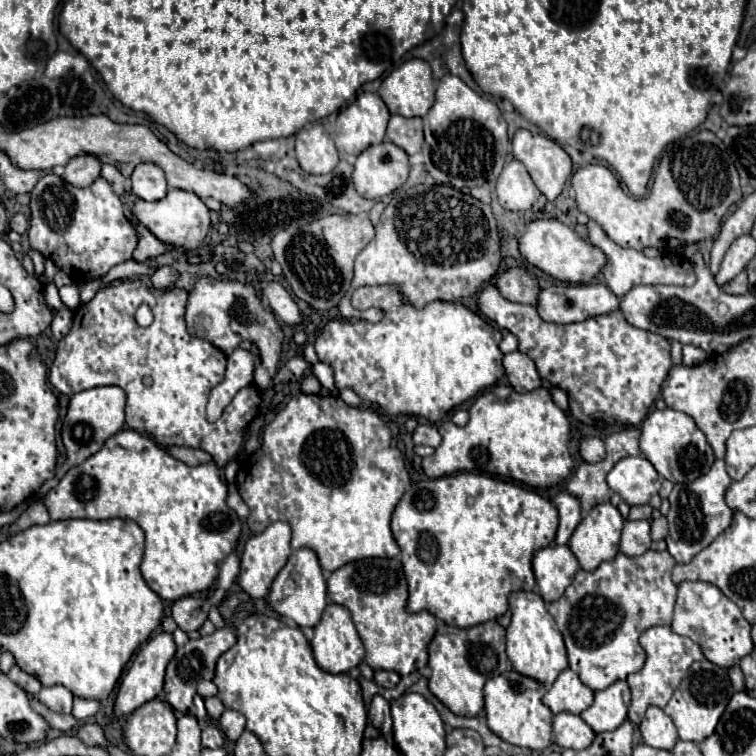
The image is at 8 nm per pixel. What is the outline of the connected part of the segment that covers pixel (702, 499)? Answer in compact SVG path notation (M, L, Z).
M717 460L711 470L689 484L675 484L673 492L669 494L671 510L667 514L669 520L669 534L665 538L669 554L677 560L677 564L691 562L703 548L707 548L719 534L727 530L733 520L733 510L725 502L725 492L731 486L731 478L725 472L725 462Z

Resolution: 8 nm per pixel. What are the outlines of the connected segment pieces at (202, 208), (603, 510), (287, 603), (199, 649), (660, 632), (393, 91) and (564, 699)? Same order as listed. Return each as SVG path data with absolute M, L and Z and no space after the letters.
M171 188L165 198L155 200L155 202L137 200L135 208L133 208L133 214L159 240L163 240L163 242L167 242L171 246L185 248L185 250L197 250L203 244L203 240L205 240L205 236L209 232L209 226L211 226L209 208L203 204L203 200L193 192L175 190L175 188Z
M609 502L589 510L569 542L569 548L583 570L593 572L601 562L617 556L623 522L619 510Z
M299 548L295 550L285 568L277 574L271 592L269 592L269 606L283 614L285 618L291 618L297 626L317 626L317 622L321 620L321 614L327 606L327 582L323 578L323 570L319 564L319 558L313 550L309 548Z
M223 626L217 628L213 634L209 636L201 636L197 640L189 640L183 648L177 648L175 656L171 658L169 666L167 666L167 674L165 674L165 700L181 714L185 714L191 704L193 704L193 696L195 696L195 686L199 680L211 680L215 674L215 664L217 658L229 650L229 646L233 646L237 642L237 630L235 626Z
M653 626L653 628L649 628L641 634L639 642L641 642L645 654L647 654L645 666L639 672L627 676L627 682L629 682L631 694L633 694L631 706L629 706L629 720L633 724L641 722L647 706L653 704L653 706L665 708L669 698L673 696L673 692L679 688L679 682L685 676L685 672L689 670L689 666L703 658L701 648L691 638L675 634L671 630L671 626Z
M411 58L395 68L381 84L379 96L391 114L425 116L435 102L435 82L425 60Z
M567 668L557 676L551 690L543 696L543 702L551 708L553 714L581 714L593 704L593 694L595 692L589 686L585 686L571 668Z

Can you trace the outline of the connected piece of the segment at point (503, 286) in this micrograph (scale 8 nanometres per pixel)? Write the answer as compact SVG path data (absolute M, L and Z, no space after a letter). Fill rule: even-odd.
M521 266L517 268L507 268L501 274L495 276L495 286L511 302L521 302L521 304L537 304L537 292L539 284L537 280Z

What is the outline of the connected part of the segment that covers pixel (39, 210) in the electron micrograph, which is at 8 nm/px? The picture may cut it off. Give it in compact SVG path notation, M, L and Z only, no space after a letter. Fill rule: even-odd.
M47 174L31 192L29 244L45 258L53 260L75 282L89 282L107 274L113 266L131 260L137 234L125 216L123 202L105 178L97 178L87 188L67 184L57 174Z

